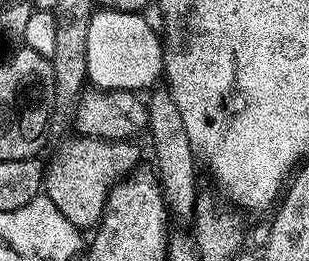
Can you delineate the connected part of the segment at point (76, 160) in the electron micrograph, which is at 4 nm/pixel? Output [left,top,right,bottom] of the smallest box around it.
[44,136,139,228]

